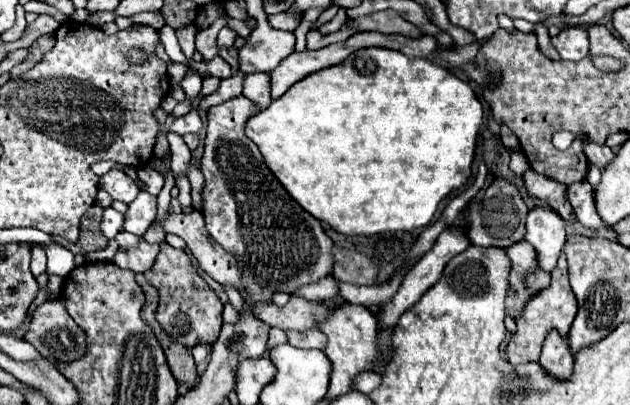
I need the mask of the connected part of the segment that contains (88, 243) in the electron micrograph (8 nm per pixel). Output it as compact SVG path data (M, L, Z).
M93 204L87 214L83 216L83 224L81 224L81 234L77 242L65 242L63 238L53 236L57 242L61 242L61 246L65 246L67 250L75 252L75 254L89 254L93 250L101 250L107 246L107 238L101 234L99 230L99 222L101 222L101 214L103 208L99 204Z

